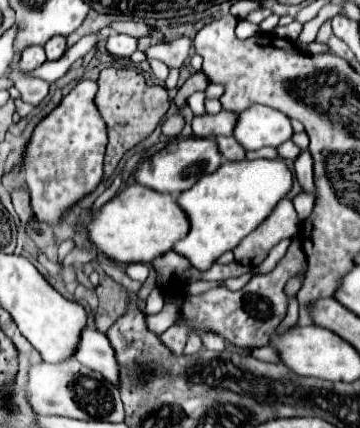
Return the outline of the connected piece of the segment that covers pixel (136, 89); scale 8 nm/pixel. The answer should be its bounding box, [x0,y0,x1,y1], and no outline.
[95,67,169,181]

